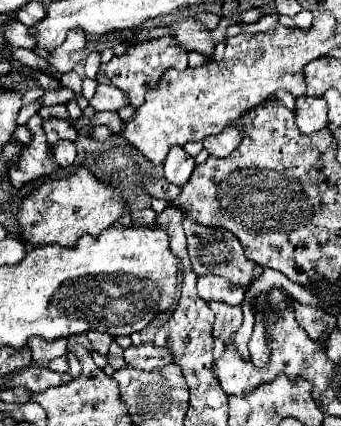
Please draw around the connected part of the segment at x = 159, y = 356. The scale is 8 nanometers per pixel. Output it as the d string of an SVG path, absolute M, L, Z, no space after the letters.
M153 342L129 346L127 350L123 350L123 358L131 368L141 368L141 370L157 370L175 362L169 348L159 348Z

